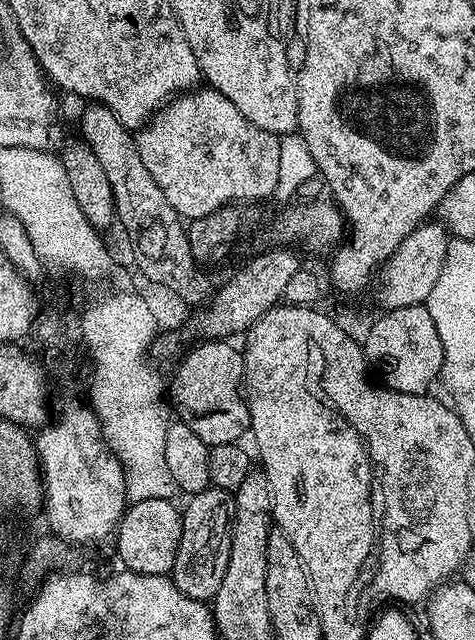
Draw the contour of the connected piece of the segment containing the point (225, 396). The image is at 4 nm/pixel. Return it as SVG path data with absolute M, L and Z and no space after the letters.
M209 338L198 348L193 348L181 360L173 380L171 376L171 404L179 415L180 423L191 426L199 438L207 445L235 444L242 438L241 435L250 431L249 426L249 401L243 395L243 377L246 375L245 357L242 349L237 348L225 338Z

